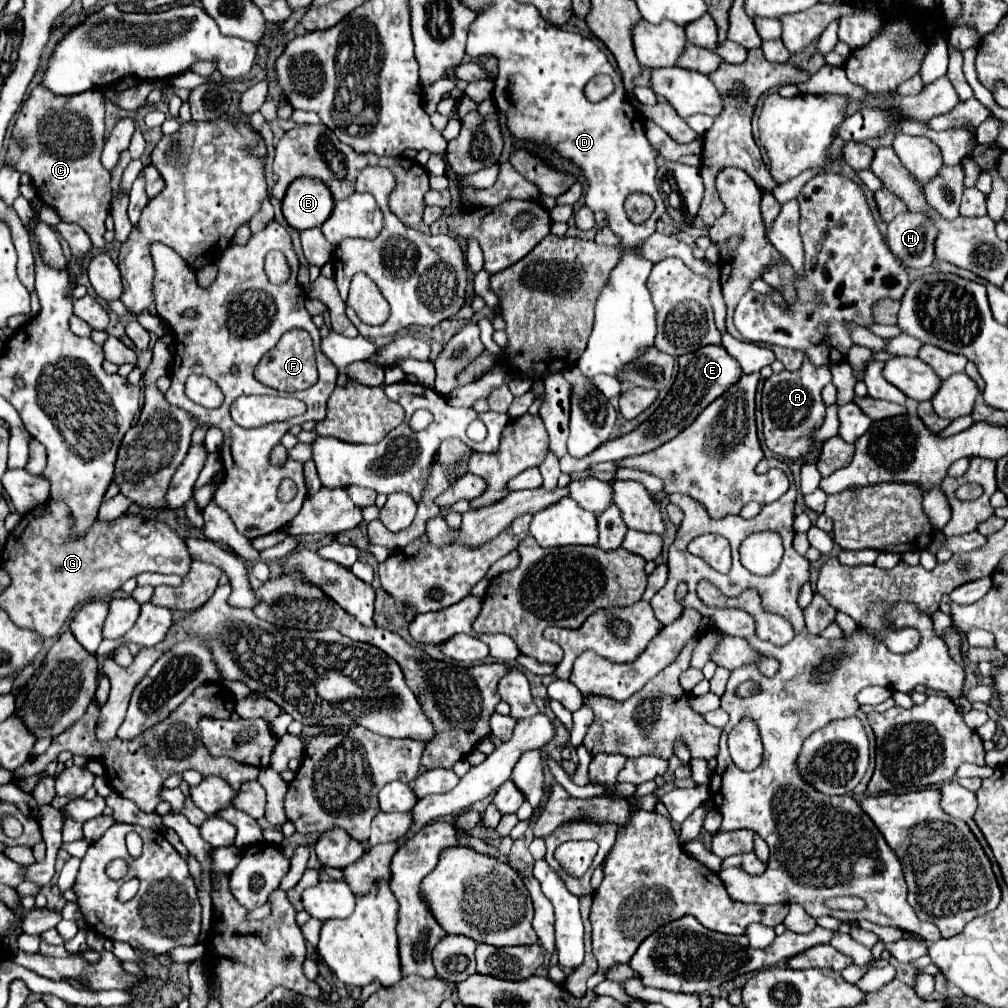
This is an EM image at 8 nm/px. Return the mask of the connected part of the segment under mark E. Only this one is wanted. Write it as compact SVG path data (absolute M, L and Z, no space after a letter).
M707 345L703 349L697 349L695 353L681 355L679 357L679 375L677 375L671 391L665 395L665 399L661 401L657 411L647 421L643 421L631 433L607 441L607 445L601 445L599 449L595 449L595 453L591 453L591 457L573 459L571 455L565 455L561 459L561 471L567 473L567 475L575 475L575 473L587 471L591 465L601 463L601 461L621 461L625 457L643 455L643 453L657 449L659 445L677 437L685 427L689 427L695 421L695 417L709 403L713 403L721 393L725 393L725 389L729 389L739 379L739 375L741 375L739 363L723 347Z

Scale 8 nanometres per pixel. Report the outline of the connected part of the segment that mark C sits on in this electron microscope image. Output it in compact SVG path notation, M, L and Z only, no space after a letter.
M37 85L23 103L13 125L13 137L27 137L27 147L19 149L11 141L5 161L19 173L29 173L39 199L53 207L61 221L77 223L91 237L93 247L105 247L105 217L111 205L109 171L101 165L105 141L105 93L91 89L79 95L61 97Z

